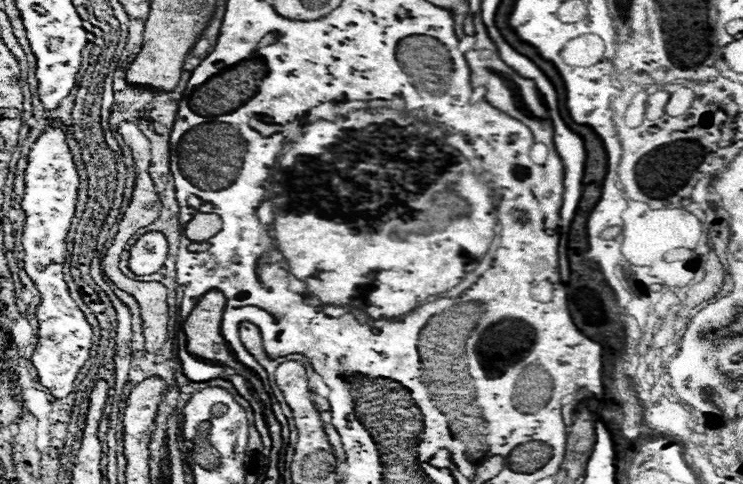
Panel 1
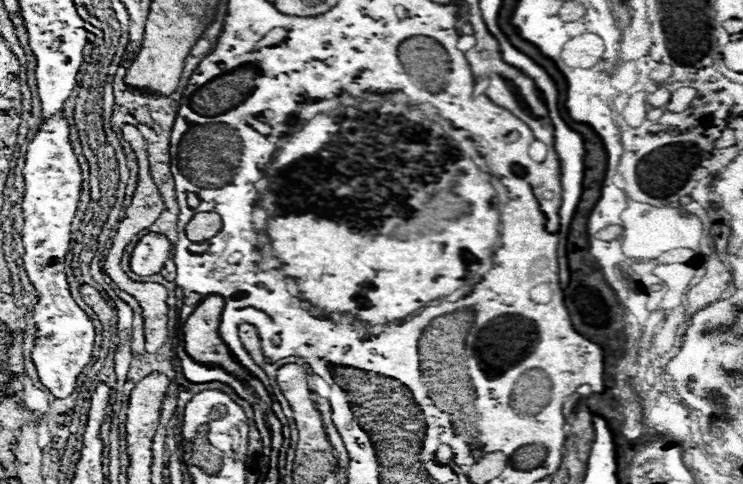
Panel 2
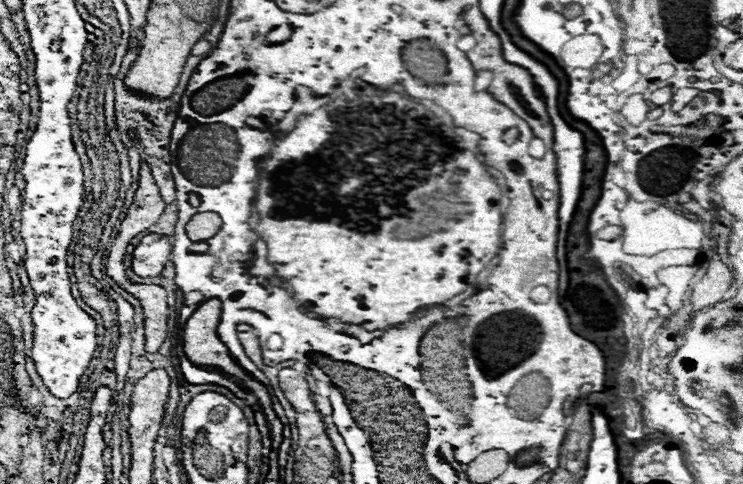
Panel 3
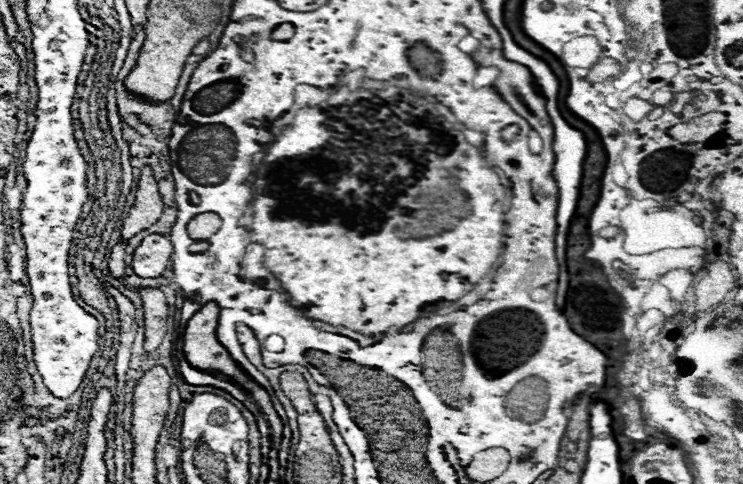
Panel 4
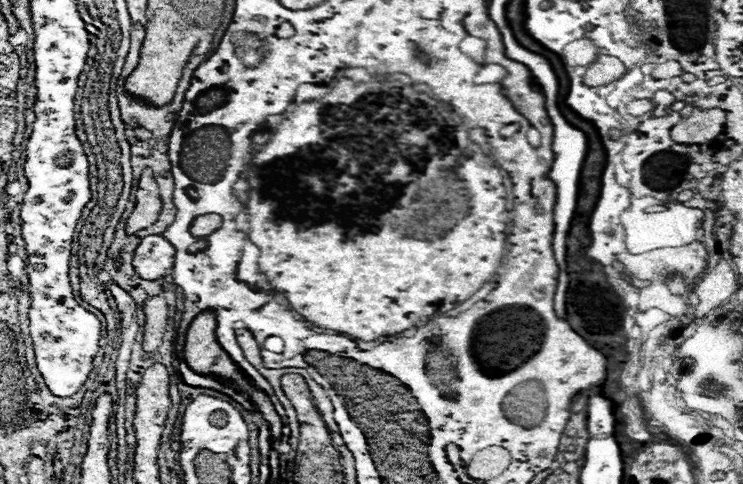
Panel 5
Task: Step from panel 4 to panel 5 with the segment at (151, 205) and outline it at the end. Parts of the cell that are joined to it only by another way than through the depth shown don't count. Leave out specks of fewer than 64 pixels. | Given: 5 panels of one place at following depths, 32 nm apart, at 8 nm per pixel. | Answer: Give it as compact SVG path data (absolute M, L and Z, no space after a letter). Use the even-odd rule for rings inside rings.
M146 168L140 176L140 182L138 182L136 206L126 222L128 234L134 234L142 228L148 228L150 224L154 224L160 216L160 210L162 210L162 200L158 194L158 184L152 176L152 170Z

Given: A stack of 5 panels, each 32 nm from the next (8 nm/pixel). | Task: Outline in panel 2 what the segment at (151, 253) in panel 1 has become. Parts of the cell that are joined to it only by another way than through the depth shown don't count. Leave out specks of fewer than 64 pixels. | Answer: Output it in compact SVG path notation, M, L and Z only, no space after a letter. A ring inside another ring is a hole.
M150 232L134 246L130 258L130 270L138 276L154 276L164 268L170 256L170 240L164 234Z

